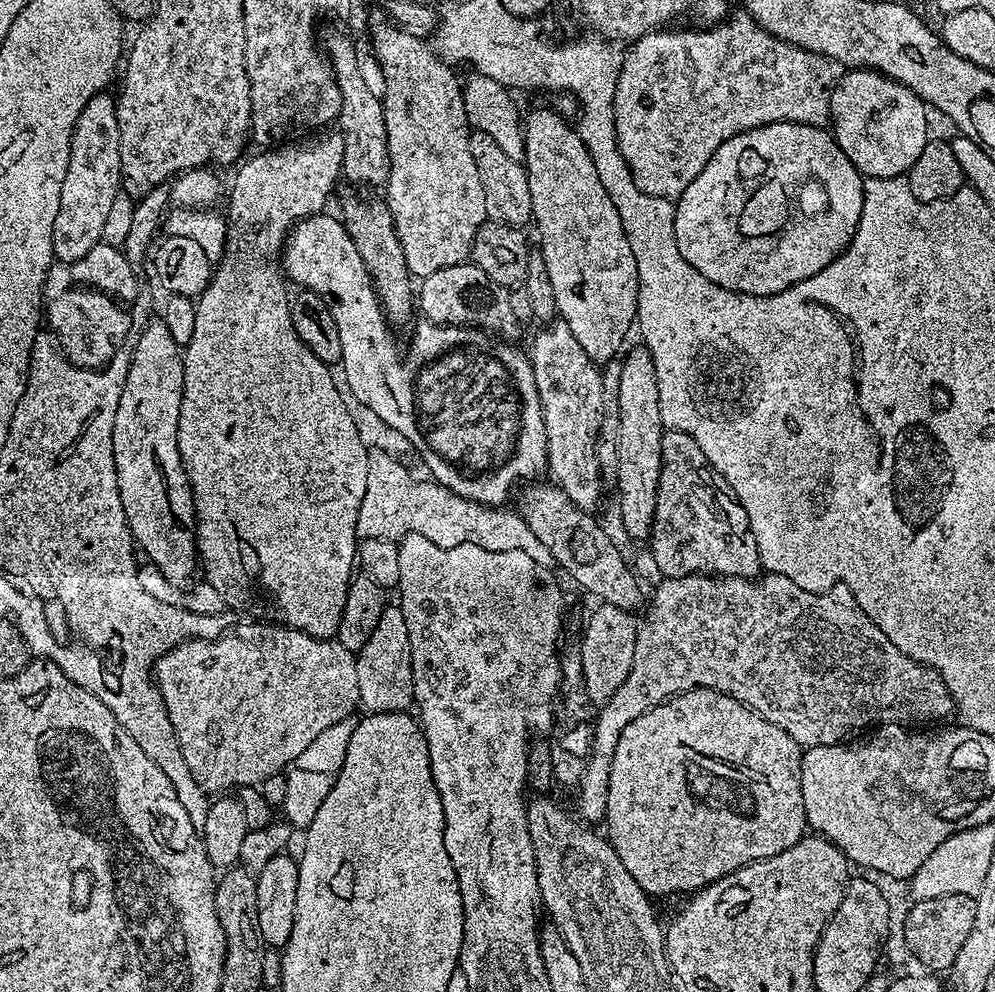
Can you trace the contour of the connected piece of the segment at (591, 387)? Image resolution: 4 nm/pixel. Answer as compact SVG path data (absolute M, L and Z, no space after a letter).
M557 319L555 322L541 327L541 332L532 340L530 359L534 370L534 380L538 386L538 396L542 402L542 416L546 418L546 444L548 446L547 471L552 472L551 479L556 487L561 488L584 512L595 513L600 504L600 482L602 483L601 468L596 457L596 443L600 439L600 423L603 420L603 402L606 397L604 376L601 365L582 350L578 338L566 326L566 322Z

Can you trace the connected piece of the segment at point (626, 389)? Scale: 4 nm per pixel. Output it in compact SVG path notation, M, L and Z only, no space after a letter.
M629 347L624 362L621 364L620 377L616 380L614 393L618 398L619 421L621 425L617 434L617 474L614 479L616 492L620 495L620 524L632 540L647 541L652 534L654 516L658 506L658 486L662 474L662 438L665 434L662 422L662 410L658 406L658 370L652 361L652 353L647 347Z

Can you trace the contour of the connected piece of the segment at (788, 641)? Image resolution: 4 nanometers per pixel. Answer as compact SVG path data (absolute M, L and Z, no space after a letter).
M777 572L761 574L751 580L741 576L718 576L715 574L701 574L699 576L683 576L682 578L664 578L659 581L656 593L651 593L650 607L647 609L648 621L641 623L636 629L636 645L634 646L634 666L632 673L599 709L598 715L594 720L595 732L592 740L591 756L588 760L585 773L582 774L578 791L576 793L576 808L579 819L584 822L593 822L592 820L603 821L608 815L608 779L610 778L610 766L614 758L614 746L618 746L618 738L622 730L634 718L638 718L643 712L649 712L654 706L663 704L666 700L671 700L673 696L680 696L683 692L689 692L695 688L709 688L715 692L721 692L727 696L733 696L735 700L740 700L746 707L753 708L762 718L774 722L794 742L798 742L801 749L813 748L814 746L834 746L835 744L845 743L849 738L855 737L861 730L871 729L873 726L879 726L885 722L889 724L903 724L905 726L932 726L937 722L944 722L949 715L954 712L952 695L942 682L939 672L935 672L930 666L920 664L914 658L910 658L882 630L878 630L876 623L858 606L858 598L845 586L837 584L835 588L829 588L827 592L811 592L802 590L802 586L794 586L790 578L786 578Z

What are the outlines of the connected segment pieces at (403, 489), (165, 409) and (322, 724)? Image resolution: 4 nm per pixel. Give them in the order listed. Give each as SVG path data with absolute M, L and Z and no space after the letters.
M373 447L368 453L366 494L362 494L362 506L358 510L357 537L360 540L386 538L399 542L413 532L422 534L422 538L430 538L434 546L453 548L473 544L486 550L522 550L522 554L530 554L530 558L542 566L550 569L557 567L554 554L546 550L534 530L526 526L519 511L507 512L504 506L467 500L440 483L428 480L415 480L406 465L399 464L390 453Z
M159 322L148 324L140 332L136 344L131 345L132 361L130 362L130 370L126 374L126 386L120 388L120 401L118 402L118 414L114 414L114 434L112 441L114 442L114 466L118 474L118 490L122 498L122 506L126 514L126 522L132 531L132 539L146 555L152 559L152 564L169 580L172 584L184 584L192 575L198 572L198 553L196 550L196 507L194 506L194 498L192 497L192 487L188 481L188 475L184 473L182 466L182 458L178 454L178 414L182 406L182 386L184 385L184 358L182 355L181 345L176 344L173 340L169 340L166 326Z
M237 623L215 640L184 640L156 661L154 679L180 739L182 758L186 758L194 782L208 794L223 793L223 788L259 786L270 773L284 772L322 730L349 719L360 704L353 649L339 644L339 639L320 640L285 624L252 623L256 624Z

